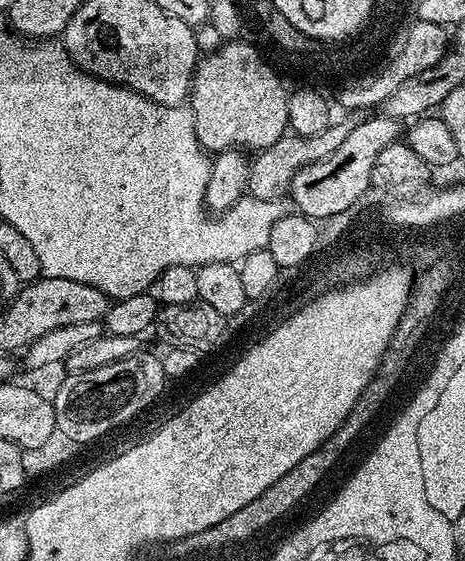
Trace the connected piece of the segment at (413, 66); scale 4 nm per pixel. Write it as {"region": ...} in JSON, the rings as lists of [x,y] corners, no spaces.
{"region":[[[417,18],[407,28],[402,28],[394,36],[394,41],[390,44],[390,57],[386,60],[382,72],[375,76],[363,75],[355,84],[350,84],[347,88],[342,88],[338,92],[338,104],[342,108],[351,108],[358,112],[361,108],[374,108],[385,105],[386,100],[404,82],[408,82],[413,76],[421,76],[430,68],[435,68],[441,62],[443,56],[448,51],[448,32],[445,27],[436,22],[424,22]]]}

